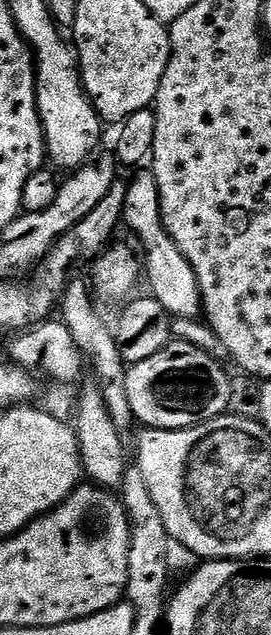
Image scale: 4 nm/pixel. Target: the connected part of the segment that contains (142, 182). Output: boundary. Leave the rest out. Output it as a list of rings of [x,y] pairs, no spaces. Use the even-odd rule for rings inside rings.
[[[142,169],[133,175],[135,175],[134,179],[129,180],[126,188],[122,220],[125,227],[127,226],[136,235],[145,253],[144,283],[150,286],[149,298],[160,301],[160,305],[164,305],[166,312],[175,319],[199,318],[202,315],[202,297],[198,293],[196,273],[192,273],[192,265],[188,265],[188,257],[184,257],[184,253],[177,250],[163,225],[159,186],[156,185],[154,172],[150,169]],[[153,247],[158,247],[162,251],[152,253]]]

